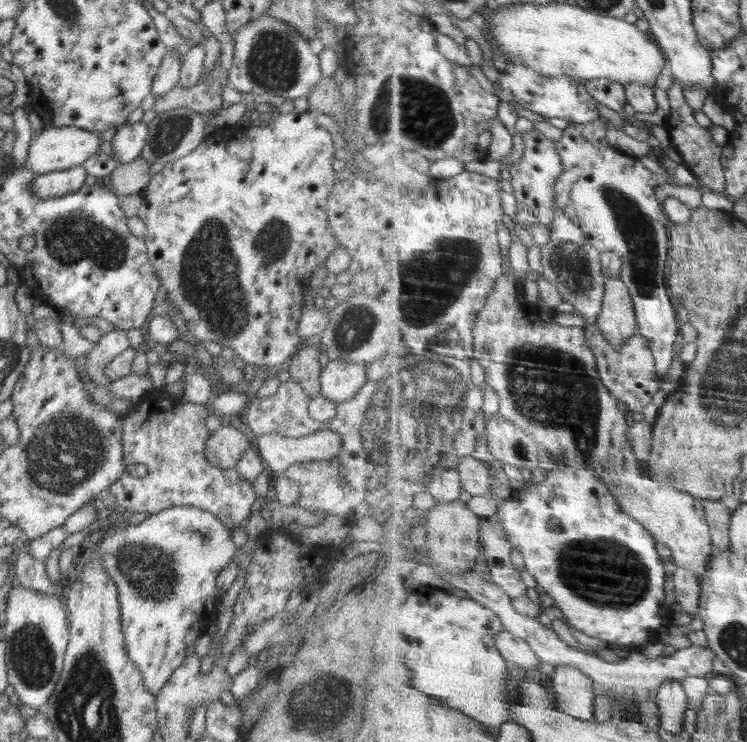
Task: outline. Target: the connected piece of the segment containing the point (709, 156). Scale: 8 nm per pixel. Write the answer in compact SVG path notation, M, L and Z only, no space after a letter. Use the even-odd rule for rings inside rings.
M676 76L674 86L669 93L671 100L671 113L667 116L665 126L670 133L670 141L674 147L682 153L688 168L698 176L700 180L700 187L702 189L712 189L725 193L727 190L727 173L723 165L722 147L718 141L715 140L714 133L708 127L698 124L696 121L695 111L686 96L684 96L683 84Z

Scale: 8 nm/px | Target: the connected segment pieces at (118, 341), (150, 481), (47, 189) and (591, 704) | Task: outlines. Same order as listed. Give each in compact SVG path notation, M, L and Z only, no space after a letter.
M115 329L102 334L94 345L94 348L86 354L86 368L88 369L88 378L100 387L109 388L111 380L104 374L104 367L122 354L130 347L127 331Z
M158 388L151 390L132 412L121 417L124 473L91 503L96 510L113 508L114 514L150 513L171 507L197 507L218 517L229 529L237 528L251 514L257 494L251 483L235 471L209 464L204 450L210 432L205 427L209 406L173 397Z
M78 165L63 171L36 175L33 178L31 189L40 198L64 197L68 193L80 190L85 184L86 176L88 176L86 169Z
M561 664L552 675L551 688L558 699L558 708L582 720L595 720L595 680L576 666Z

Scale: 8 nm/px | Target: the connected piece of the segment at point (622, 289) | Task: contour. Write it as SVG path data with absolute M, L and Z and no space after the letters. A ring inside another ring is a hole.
M622 278L609 280L599 322L606 338L622 348L629 338L638 334L639 322L631 288Z

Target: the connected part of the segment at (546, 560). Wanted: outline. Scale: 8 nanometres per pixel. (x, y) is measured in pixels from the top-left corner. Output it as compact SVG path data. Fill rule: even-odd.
M568 468L568 470L550 471L546 475L547 479L538 484L534 490L524 490L524 492L520 492L518 498L508 500L506 504L500 506L500 522L505 528L505 535L509 542L514 544L516 548L522 548L522 552L526 556L526 568L537 579L544 591L556 599L556 613L563 616L574 629L600 640L619 644L622 649L626 646L641 645L644 647L650 642L659 642L660 630L674 621L672 620L670 602L666 602L668 576L666 576L666 562L662 560L661 554L658 554L657 538L644 525L636 521L636 518L632 517L630 513L624 512L623 506L620 505L615 493L608 488L607 482L603 478L596 477L593 471L584 468Z

